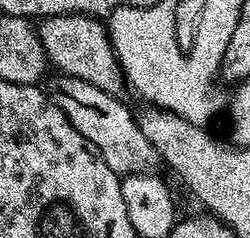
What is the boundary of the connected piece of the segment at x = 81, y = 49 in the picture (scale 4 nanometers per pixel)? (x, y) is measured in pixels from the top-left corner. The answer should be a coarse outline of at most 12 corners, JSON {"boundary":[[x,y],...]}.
{"boundary":[[49,16],[37,31],[62,75],[124,91],[98,17]]}

